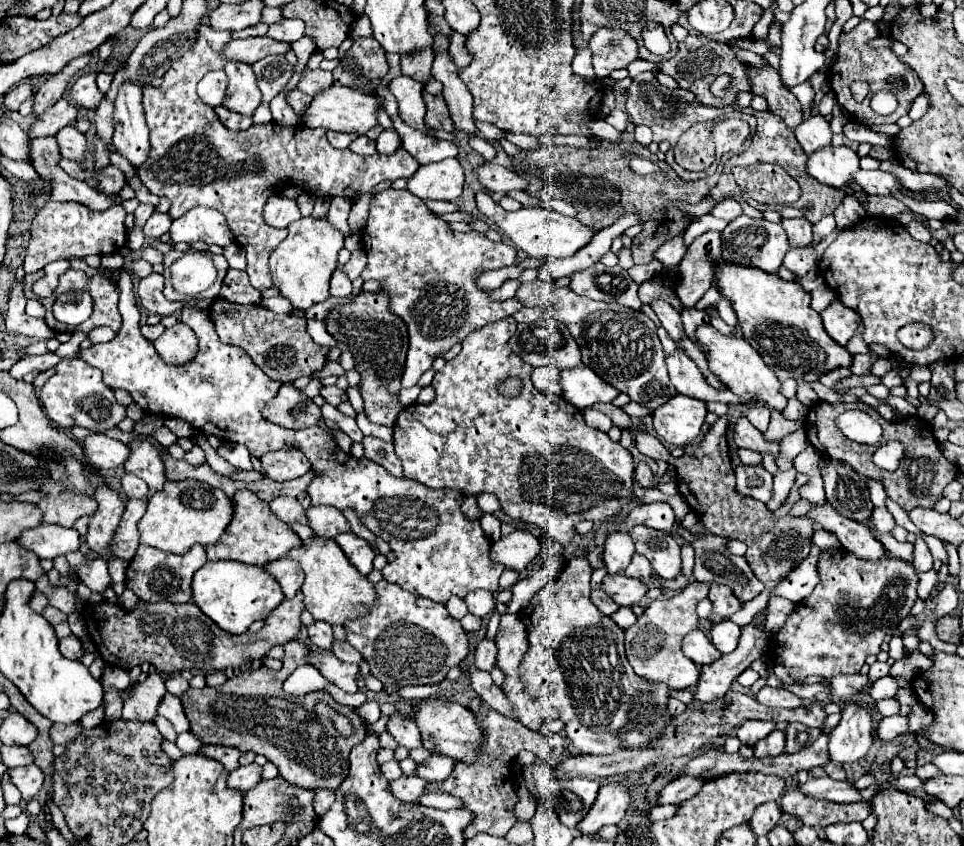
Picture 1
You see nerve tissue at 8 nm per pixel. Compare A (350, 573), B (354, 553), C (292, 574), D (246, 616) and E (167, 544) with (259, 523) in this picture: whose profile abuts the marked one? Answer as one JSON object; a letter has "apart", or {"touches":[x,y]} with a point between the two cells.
{"A":{"touches":[295,547]},"B":"apart","C":{"touches":[276,559]},"D":{"touches":[237,561]},"E":{"touches":[226,525]}}

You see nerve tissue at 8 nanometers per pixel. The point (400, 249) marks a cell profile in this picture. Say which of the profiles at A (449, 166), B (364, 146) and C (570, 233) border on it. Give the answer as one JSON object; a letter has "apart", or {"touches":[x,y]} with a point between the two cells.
{"A":{"touches":[414,194]},"B":"apart","C":{"touches":[512,246]}}

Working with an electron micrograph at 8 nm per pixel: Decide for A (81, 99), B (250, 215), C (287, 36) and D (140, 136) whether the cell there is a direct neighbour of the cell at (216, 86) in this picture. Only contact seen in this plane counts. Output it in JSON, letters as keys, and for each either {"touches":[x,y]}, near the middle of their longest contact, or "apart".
{"A":"apart","B":{"touches":[198,82]},"C":"apart","D":"apart"}

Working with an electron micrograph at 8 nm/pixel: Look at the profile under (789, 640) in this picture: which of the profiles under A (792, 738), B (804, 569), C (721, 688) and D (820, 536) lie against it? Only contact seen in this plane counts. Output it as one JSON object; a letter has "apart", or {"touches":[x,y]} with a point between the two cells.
{"A":"apart","B":{"touches":[815,584]},"C":{"touches":[766,646]},"D":{"touches":[828,548]}}

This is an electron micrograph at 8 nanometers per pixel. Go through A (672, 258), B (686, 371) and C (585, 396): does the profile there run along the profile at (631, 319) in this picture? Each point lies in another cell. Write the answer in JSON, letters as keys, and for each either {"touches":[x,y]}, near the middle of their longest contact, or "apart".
{"A":"apart","B":{"touches":[668,375]},"C":{"touches":[601,378]}}

